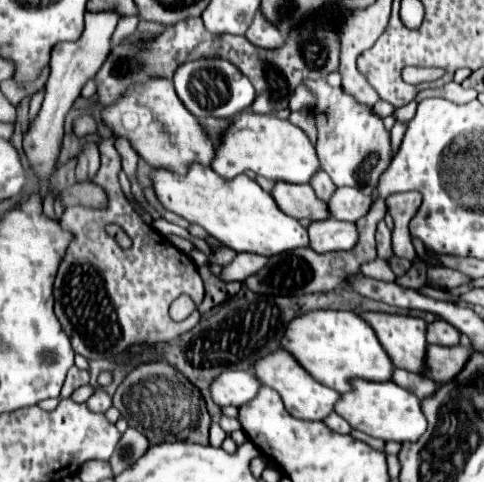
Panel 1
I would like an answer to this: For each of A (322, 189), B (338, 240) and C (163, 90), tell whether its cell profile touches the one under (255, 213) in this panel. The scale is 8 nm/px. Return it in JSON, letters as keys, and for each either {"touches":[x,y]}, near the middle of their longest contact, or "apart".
{"A":"apart","B":{"touches":[308,237]},"C":{"touches":[186,169]}}

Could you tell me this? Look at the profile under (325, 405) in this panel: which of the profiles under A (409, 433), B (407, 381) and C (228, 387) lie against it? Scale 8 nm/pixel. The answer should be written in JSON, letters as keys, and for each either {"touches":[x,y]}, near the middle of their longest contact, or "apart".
{"A":{"touches":[337,402]},"B":"apart","C":{"touches":[257,377]}}

